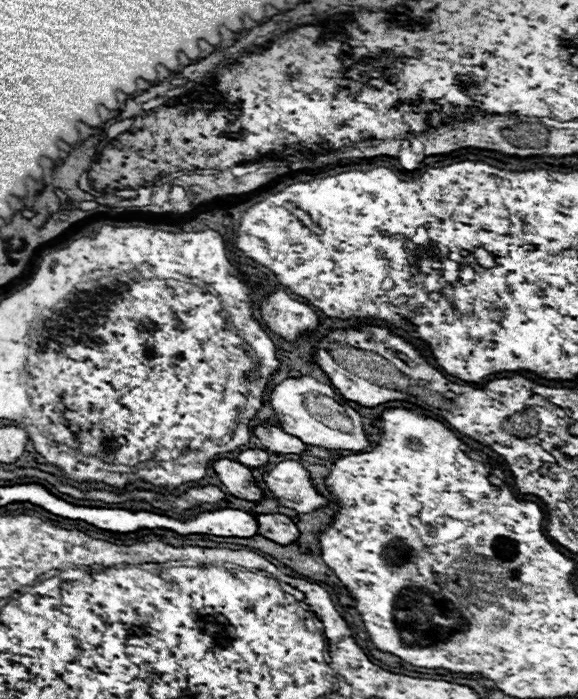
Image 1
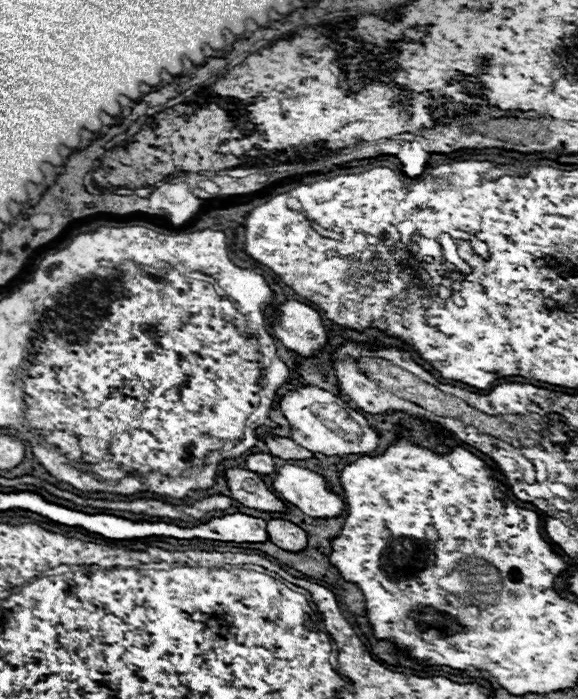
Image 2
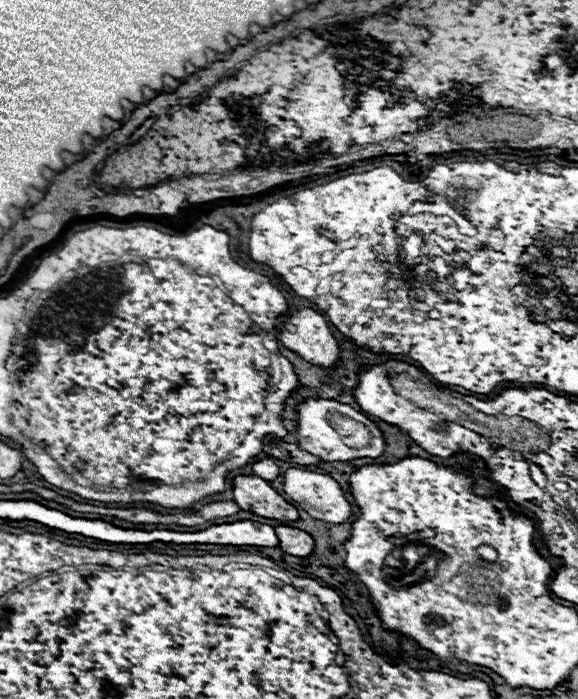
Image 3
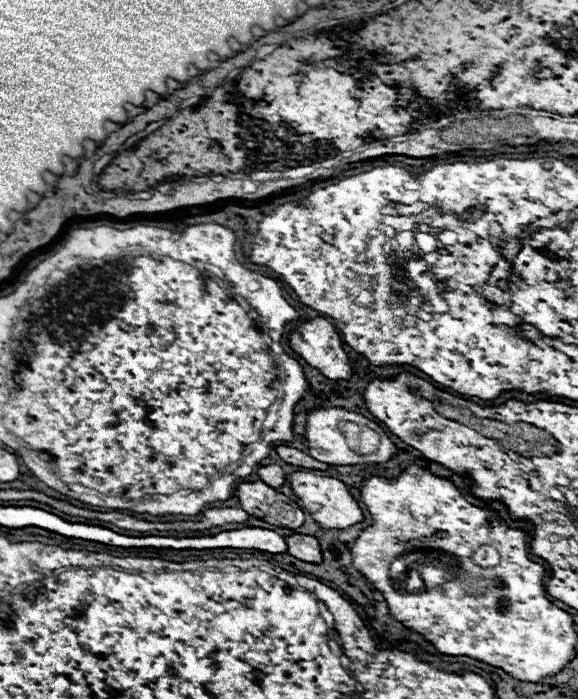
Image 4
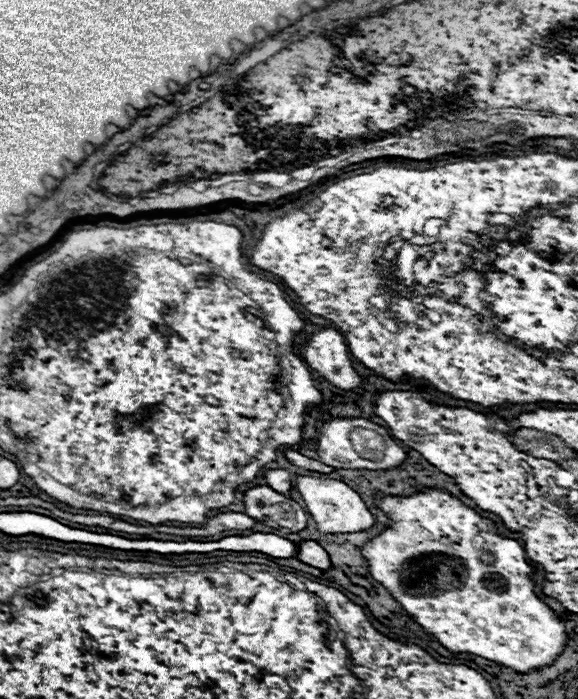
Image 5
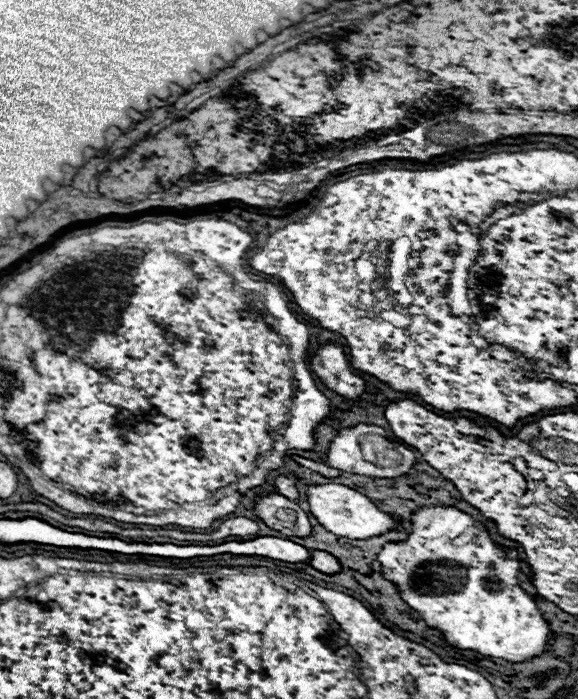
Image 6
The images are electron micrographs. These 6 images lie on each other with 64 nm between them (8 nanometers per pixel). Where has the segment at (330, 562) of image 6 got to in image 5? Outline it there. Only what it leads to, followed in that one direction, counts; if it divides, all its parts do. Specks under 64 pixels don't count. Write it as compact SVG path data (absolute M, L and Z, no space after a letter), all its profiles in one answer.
M304 540L304 542L296 542L298 546L298 554L296 558L304 564L310 564L314 568L328 568L330 560L328 554L324 552L324 548L316 542L316 540Z

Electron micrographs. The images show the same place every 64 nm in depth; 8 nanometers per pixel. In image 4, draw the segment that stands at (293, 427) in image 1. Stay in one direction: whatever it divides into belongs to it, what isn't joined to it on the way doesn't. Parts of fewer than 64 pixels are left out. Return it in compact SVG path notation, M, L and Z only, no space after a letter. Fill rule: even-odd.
M312 408L308 412L308 418L306 418L306 434L304 436L306 436L306 442L308 442L308 450L306 452L312 458L316 458L320 462L326 462L326 464L338 464L338 466L352 466L352 464L364 464L364 462L384 464L384 462L388 462L396 454L396 446L388 440L388 436L382 432L382 428L376 422L364 418L358 412L346 410L346 408ZM338 420L358 422L358 424L364 424L364 426L376 430L380 434L380 446L378 446L378 450L374 454L358 454L358 452L350 450L348 444L346 444L346 440L344 440L344 436L342 436L342 432L338 430Z

